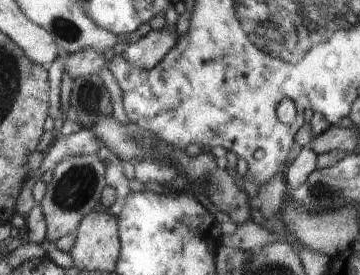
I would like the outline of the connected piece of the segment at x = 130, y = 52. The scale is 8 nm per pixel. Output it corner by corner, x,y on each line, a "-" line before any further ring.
175,27
153,30
137,43
130,44
124,58
138,70
152,71
176,44
178,36

